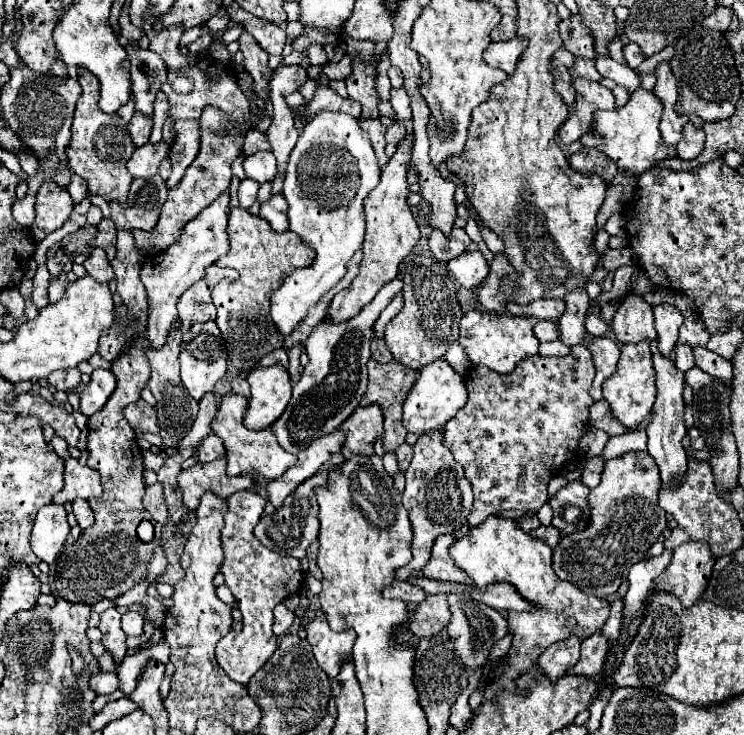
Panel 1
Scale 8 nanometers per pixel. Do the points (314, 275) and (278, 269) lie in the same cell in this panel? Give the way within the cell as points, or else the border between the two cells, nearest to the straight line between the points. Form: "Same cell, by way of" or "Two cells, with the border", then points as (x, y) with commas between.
Two cells, with the border (271, 296), (282, 285), (289, 272), (294, 271), (294, 269), (309, 267), (314, 262), (316, 251), (310, 247)

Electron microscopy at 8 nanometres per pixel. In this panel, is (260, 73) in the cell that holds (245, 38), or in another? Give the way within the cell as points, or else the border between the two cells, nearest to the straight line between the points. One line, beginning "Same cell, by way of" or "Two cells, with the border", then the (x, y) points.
Same cell, by way of (255, 57)

